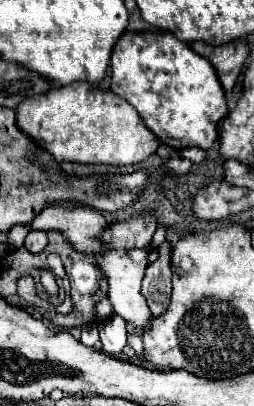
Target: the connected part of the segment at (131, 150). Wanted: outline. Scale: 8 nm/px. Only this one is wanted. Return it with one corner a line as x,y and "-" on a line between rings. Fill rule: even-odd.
87,82
51,88
45,94
35,94
21,102
21,106
17,106
17,126
43,150
49,150
59,164
79,162
129,166
143,162
159,148
157,136
153,136
153,132
143,124
133,106
111,90
101,90

